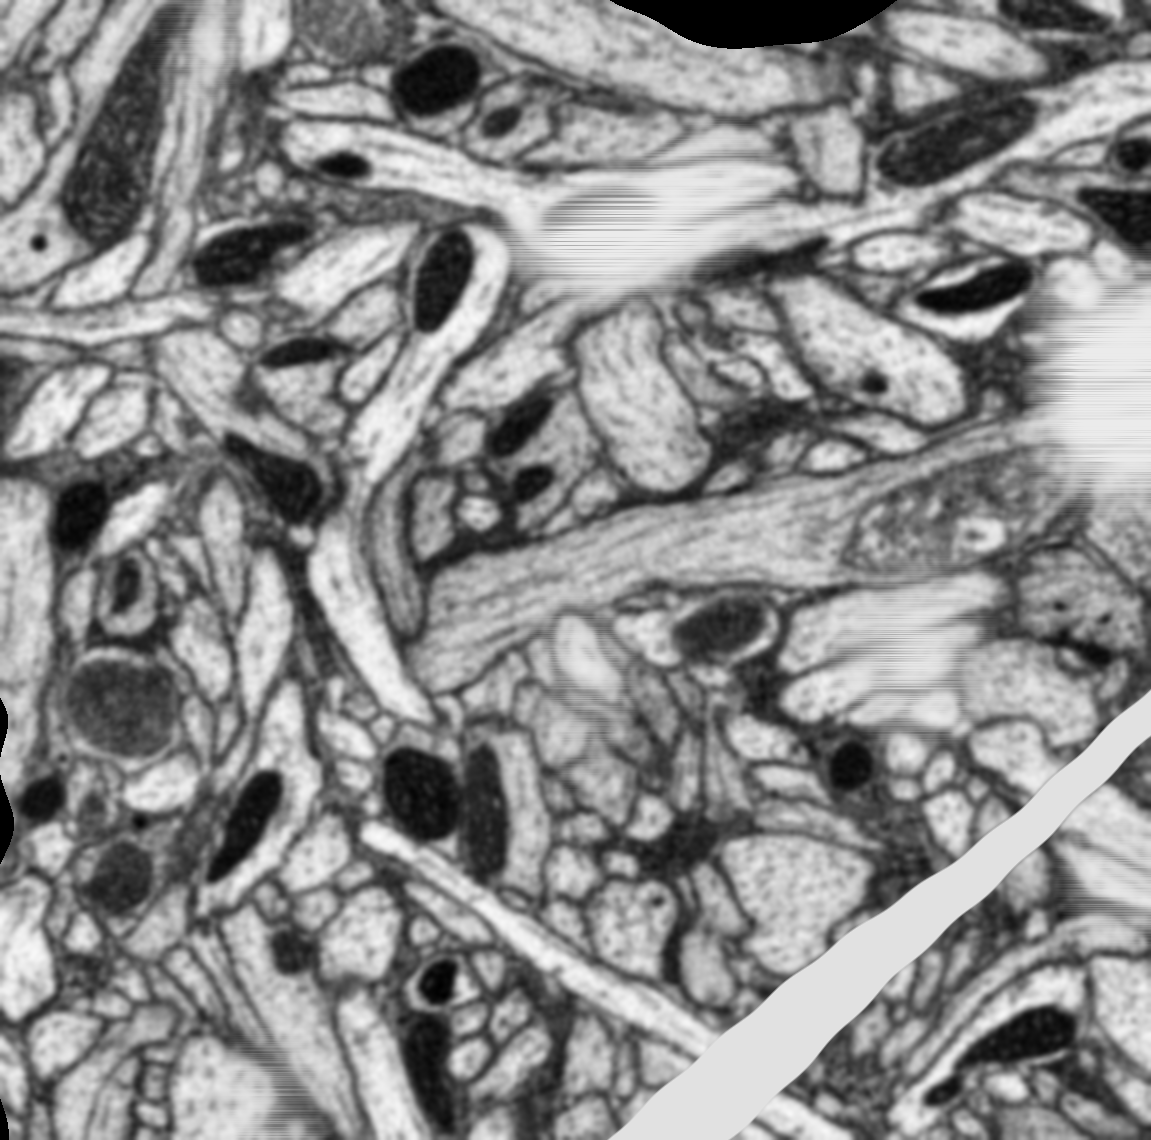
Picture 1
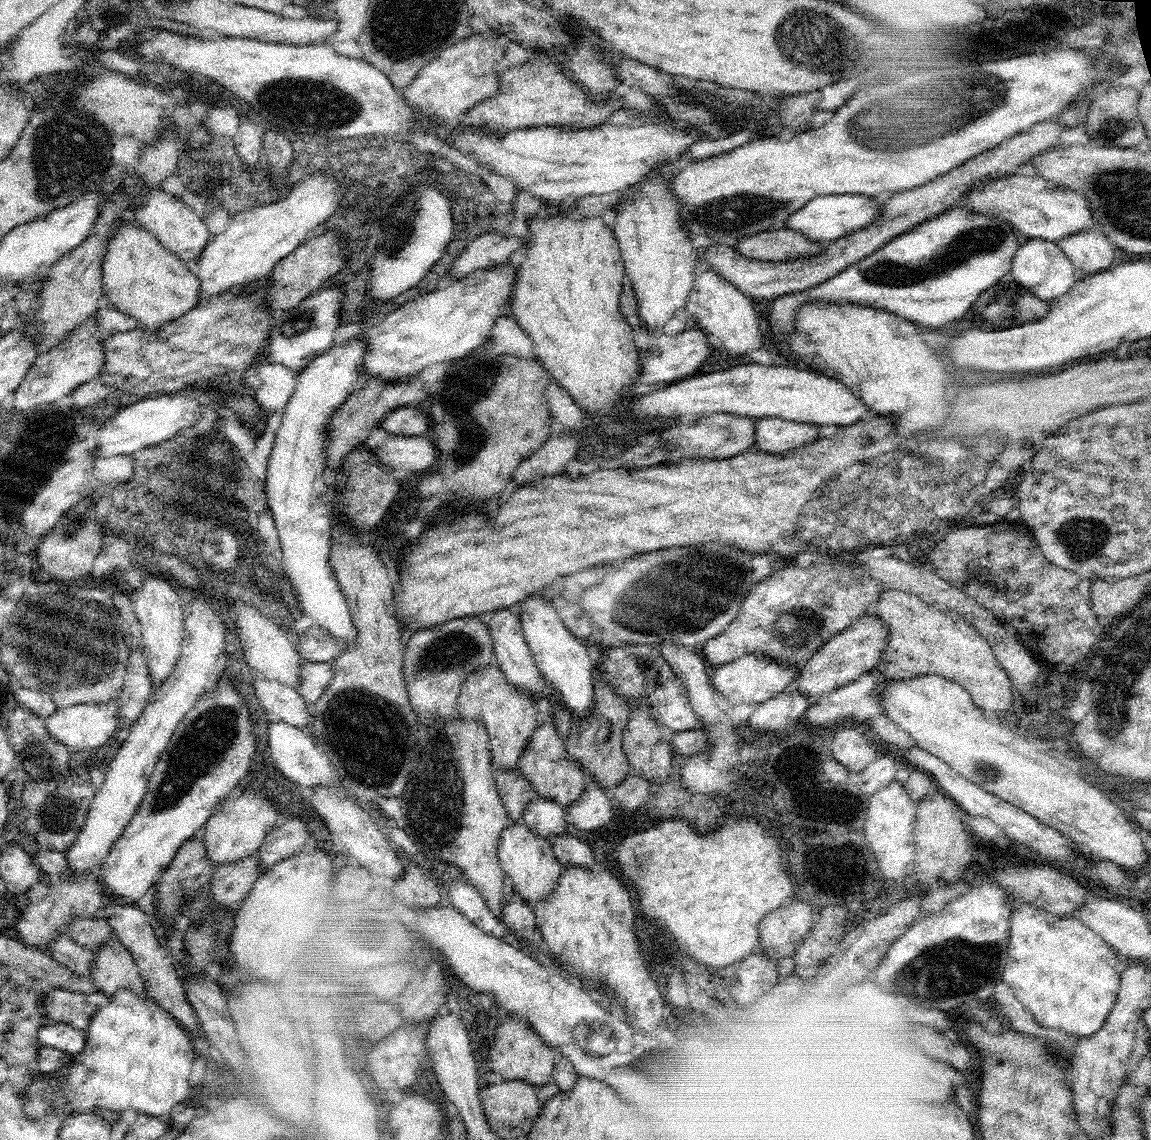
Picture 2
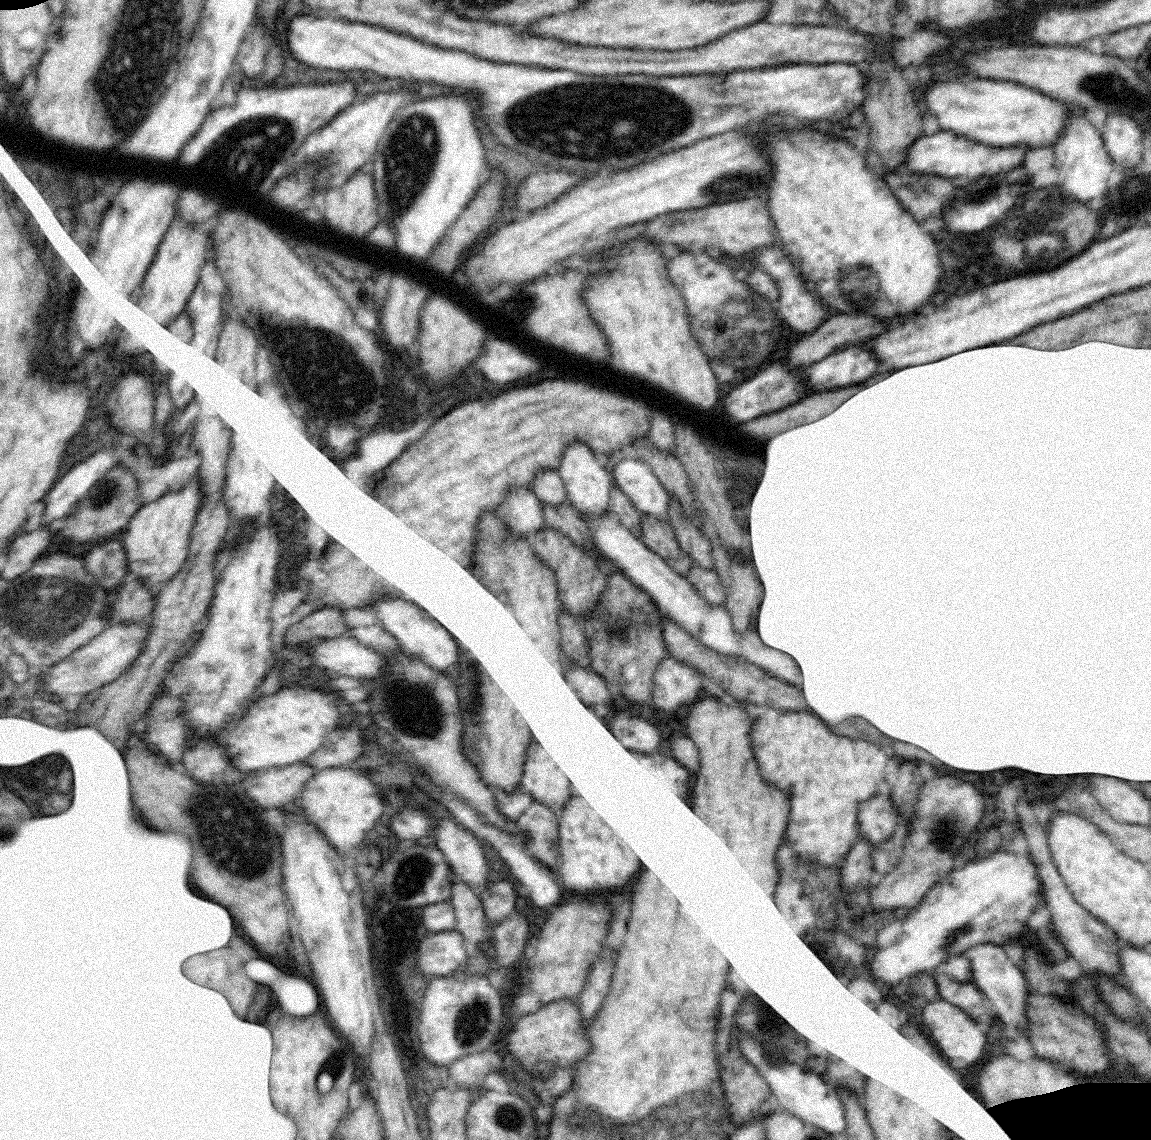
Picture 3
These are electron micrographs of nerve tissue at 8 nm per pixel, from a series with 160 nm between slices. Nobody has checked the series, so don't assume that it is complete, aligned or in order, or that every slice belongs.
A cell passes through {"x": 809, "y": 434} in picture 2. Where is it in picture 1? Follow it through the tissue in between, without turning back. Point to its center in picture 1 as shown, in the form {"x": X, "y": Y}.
{"x": 831, "y": 455}

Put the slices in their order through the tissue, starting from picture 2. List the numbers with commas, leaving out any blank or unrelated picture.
2, 1, 3

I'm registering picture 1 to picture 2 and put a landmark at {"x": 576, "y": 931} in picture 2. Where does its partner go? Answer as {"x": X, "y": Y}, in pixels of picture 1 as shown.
{"x": 629, "y": 965}

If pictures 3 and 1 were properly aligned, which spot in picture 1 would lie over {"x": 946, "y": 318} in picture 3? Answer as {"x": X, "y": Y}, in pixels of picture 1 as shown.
{"x": 965, "y": 396}

